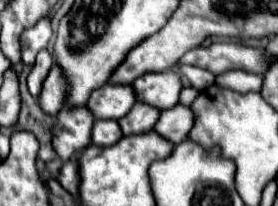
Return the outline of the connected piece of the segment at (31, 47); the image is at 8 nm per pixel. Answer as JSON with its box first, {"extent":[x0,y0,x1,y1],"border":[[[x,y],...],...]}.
{"extent":[19,17,53,65],"border":[[[47,17],[41,19],[35,27],[25,29],[21,33],[19,43],[21,43],[21,61],[23,61],[23,65],[33,65],[35,63],[37,53],[47,47],[51,35],[53,35],[53,31],[51,31],[51,23],[49,23]]]}

